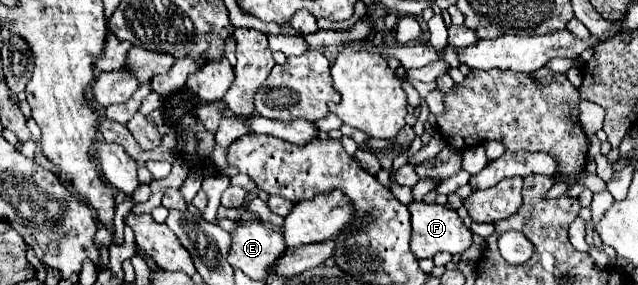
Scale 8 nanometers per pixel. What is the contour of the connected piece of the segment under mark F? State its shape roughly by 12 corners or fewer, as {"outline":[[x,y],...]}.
{"outline":[[410,203],[410,251],[462,255],[472,233],[444,205]]}

